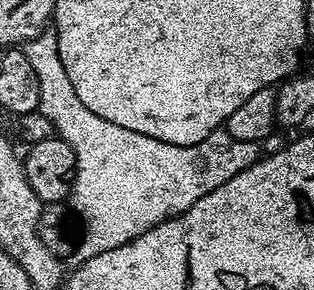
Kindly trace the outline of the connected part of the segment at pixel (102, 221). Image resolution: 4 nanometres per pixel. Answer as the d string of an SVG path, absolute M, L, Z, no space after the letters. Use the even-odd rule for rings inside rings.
M45 28L38 36L23 43L22 49L26 60L30 60L35 74L38 75L38 100L40 111L46 120L50 120L55 137L66 140L70 148L74 148L76 157L76 179L72 181L72 191L68 200L78 214L82 224L82 238L78 247L67 255L67 265L75 268L86 260L93 259L102 252L121 247L130 240L156 227L168 218L176 218L185 210L221 187L226 181L233 179L238 172L244 171L256 161L260 152L257 143L246 140L234 140L227 129L212 130L206 140L189 146L166 144L162 140L154 140L150 136L142 136L142 132L130 132L130 128L118 128L118 124L110 124L110 120L102 120L102 116L94 116L82 100L74 93L74 84L70 84L70 76L66 76L66 67L62 65L62 56L58 56L58 40L55 29Z

